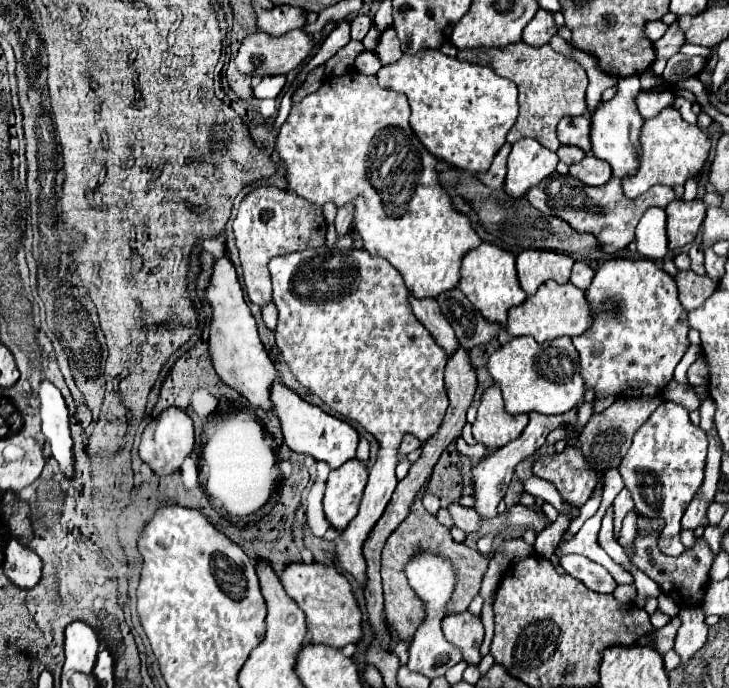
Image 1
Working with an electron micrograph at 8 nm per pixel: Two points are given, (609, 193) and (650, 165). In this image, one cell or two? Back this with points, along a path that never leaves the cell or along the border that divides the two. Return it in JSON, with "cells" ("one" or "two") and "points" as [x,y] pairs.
{"cells":"two","points":[[622,180],[624,194],[629,199],[640,197],[658,184],[667,185],[674,189]]}

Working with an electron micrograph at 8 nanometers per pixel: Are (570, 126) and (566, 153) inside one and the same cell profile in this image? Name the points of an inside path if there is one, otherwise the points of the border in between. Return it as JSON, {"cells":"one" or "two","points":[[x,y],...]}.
{"cells":"two","points":[[560,145],[572,145],[578,147],[579,149],[581,149],[581,151],[584,151],[586,154]]}

